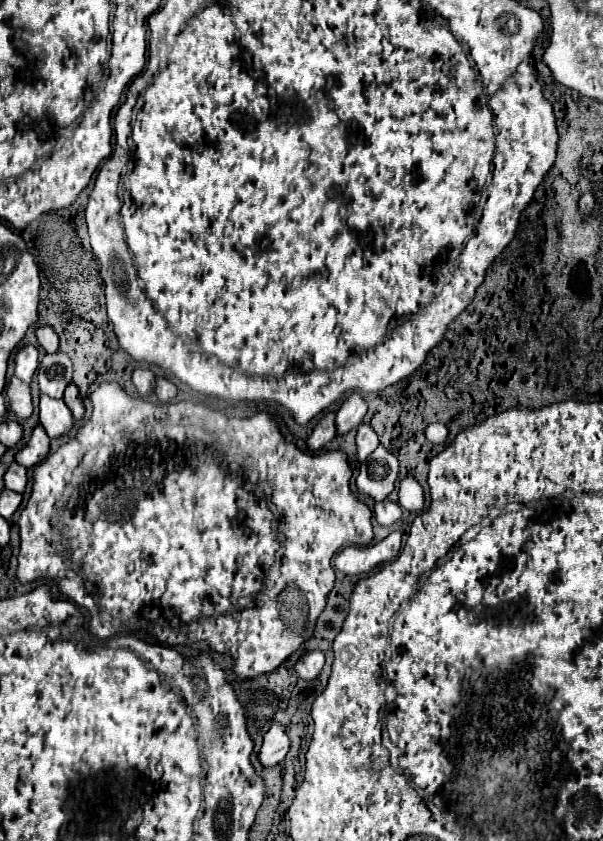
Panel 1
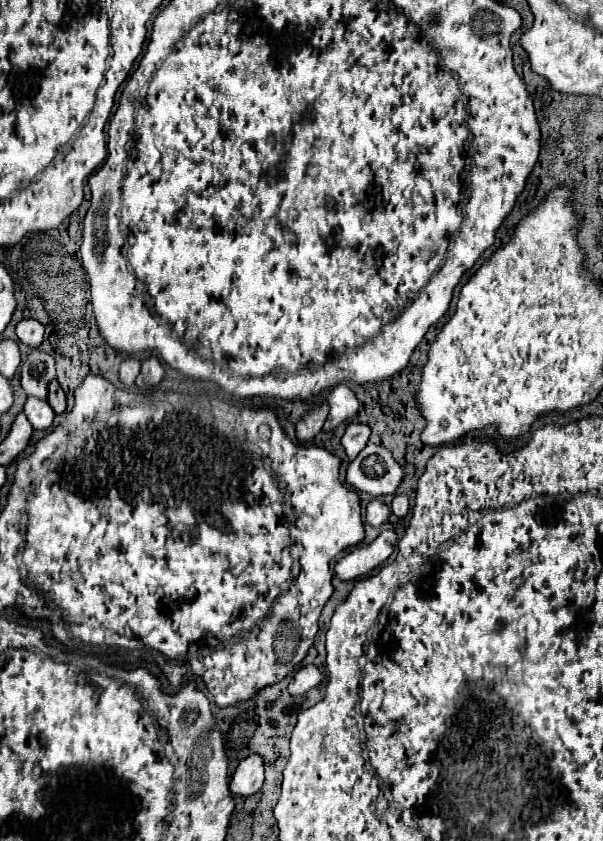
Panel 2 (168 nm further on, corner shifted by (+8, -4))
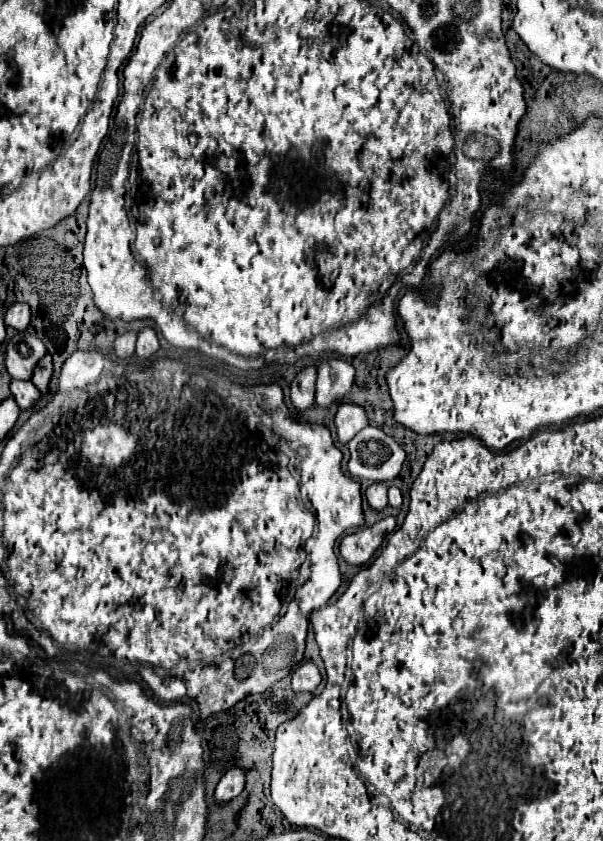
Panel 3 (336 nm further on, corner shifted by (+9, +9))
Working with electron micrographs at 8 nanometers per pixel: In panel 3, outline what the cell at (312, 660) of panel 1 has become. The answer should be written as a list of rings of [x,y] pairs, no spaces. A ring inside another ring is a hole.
[[[313,663],[299,665],[291,675],[291,685],[295,693],[303,693],[303,691],[313,693],[319,687],[319,683],[321,683],[321,673]]]

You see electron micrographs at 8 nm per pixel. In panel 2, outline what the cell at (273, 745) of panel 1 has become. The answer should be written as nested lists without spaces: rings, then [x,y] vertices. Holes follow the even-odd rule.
[[[250,754],[248,758],[244,758],[230,782],[230,790],[232,794],[242,794],[242,796],[250,796],[256,794],[264,784],[264,758],[260,754]]]

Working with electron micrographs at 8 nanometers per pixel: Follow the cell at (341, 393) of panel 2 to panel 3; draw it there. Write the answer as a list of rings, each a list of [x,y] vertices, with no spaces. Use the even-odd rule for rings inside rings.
[[[327,359],[321,361],[317,367],[317,389],[315,389],[315,403],[319,407],[329,407],[333,401],[341,399],[345,393],[351,391],[355,369],[345,359]]]

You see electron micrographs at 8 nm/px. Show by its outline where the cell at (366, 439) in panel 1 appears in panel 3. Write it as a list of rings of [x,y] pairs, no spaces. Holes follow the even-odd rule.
[[[341,403],[335,415],[335,427],[341,443],[349,443],[363,427],[367,427],[367,413],[355,403]]]

